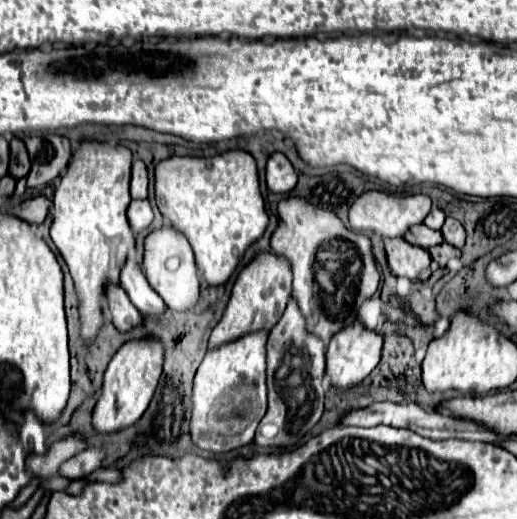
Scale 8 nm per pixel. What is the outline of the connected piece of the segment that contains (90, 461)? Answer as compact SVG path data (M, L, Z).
M89 449L89 451L81 451L75 457L67 459L61 467L59 467L59 475L67 477L67 479L79 479L95 469L101 467L103 461L103 453L99 449Z

